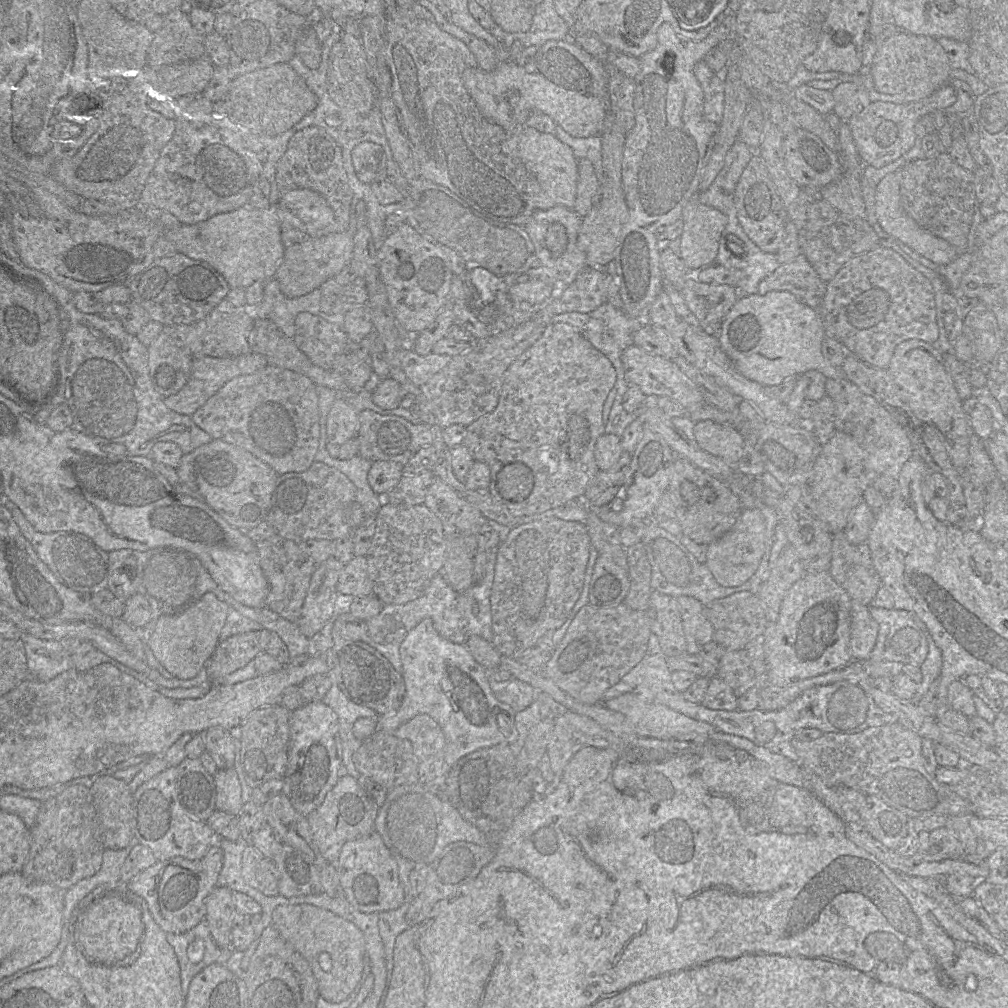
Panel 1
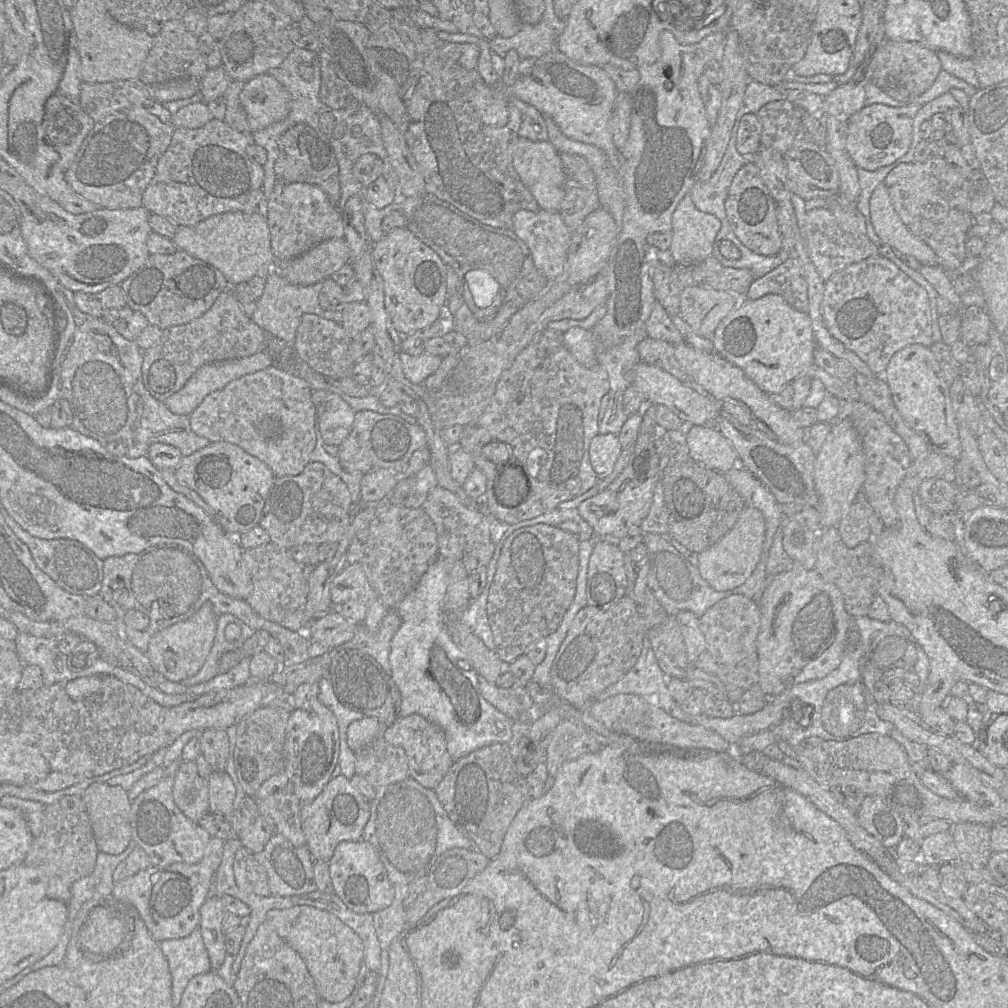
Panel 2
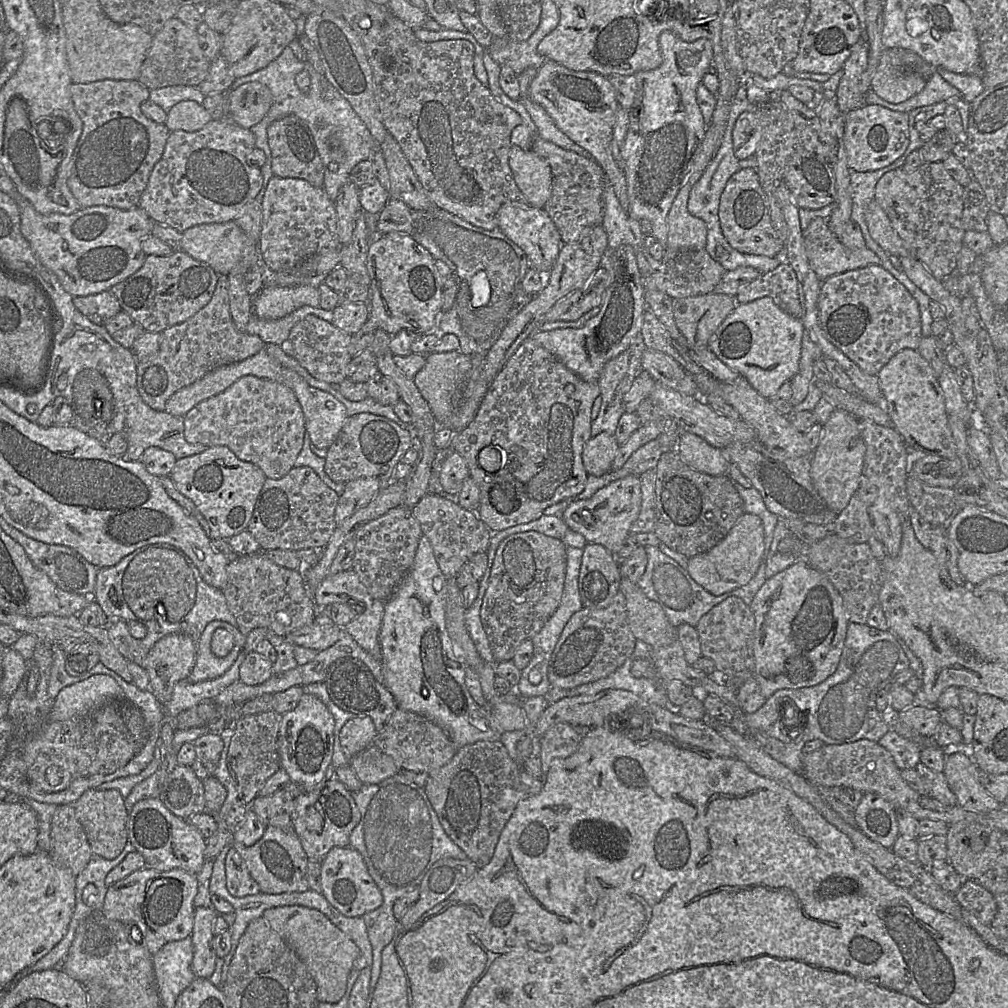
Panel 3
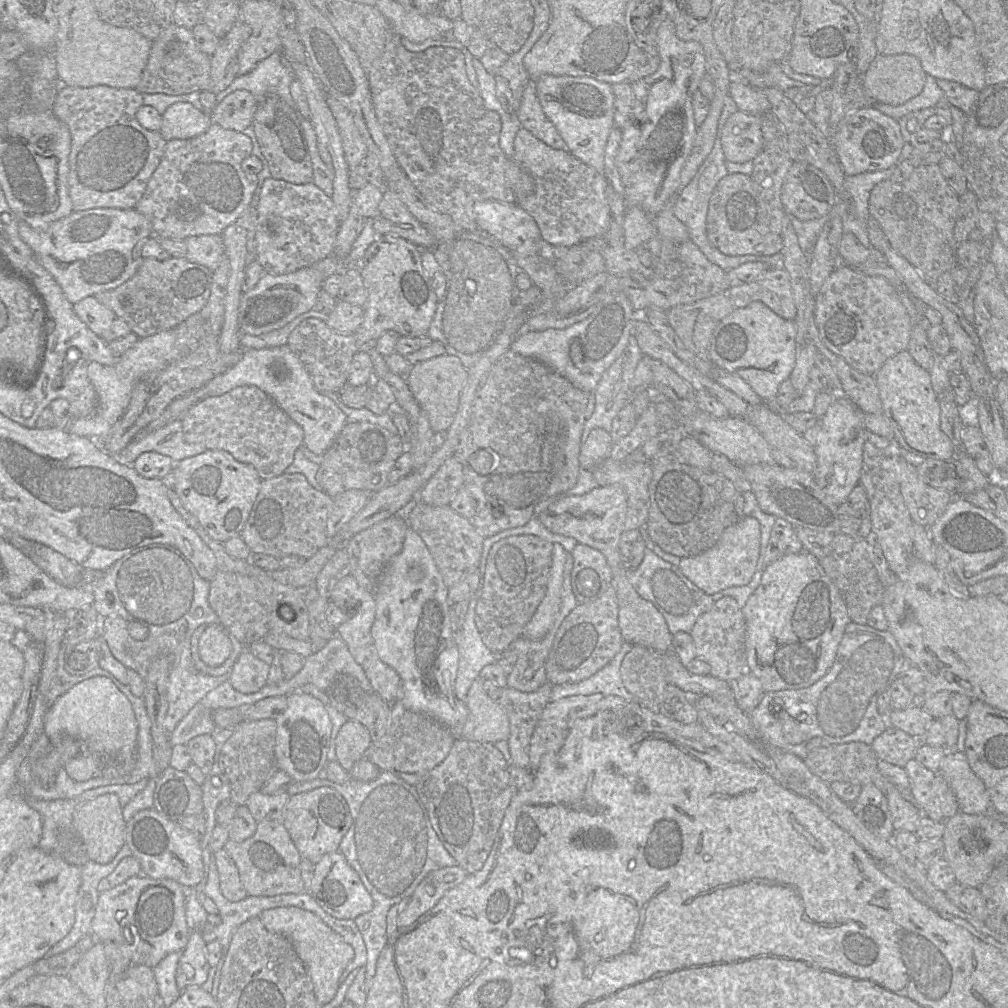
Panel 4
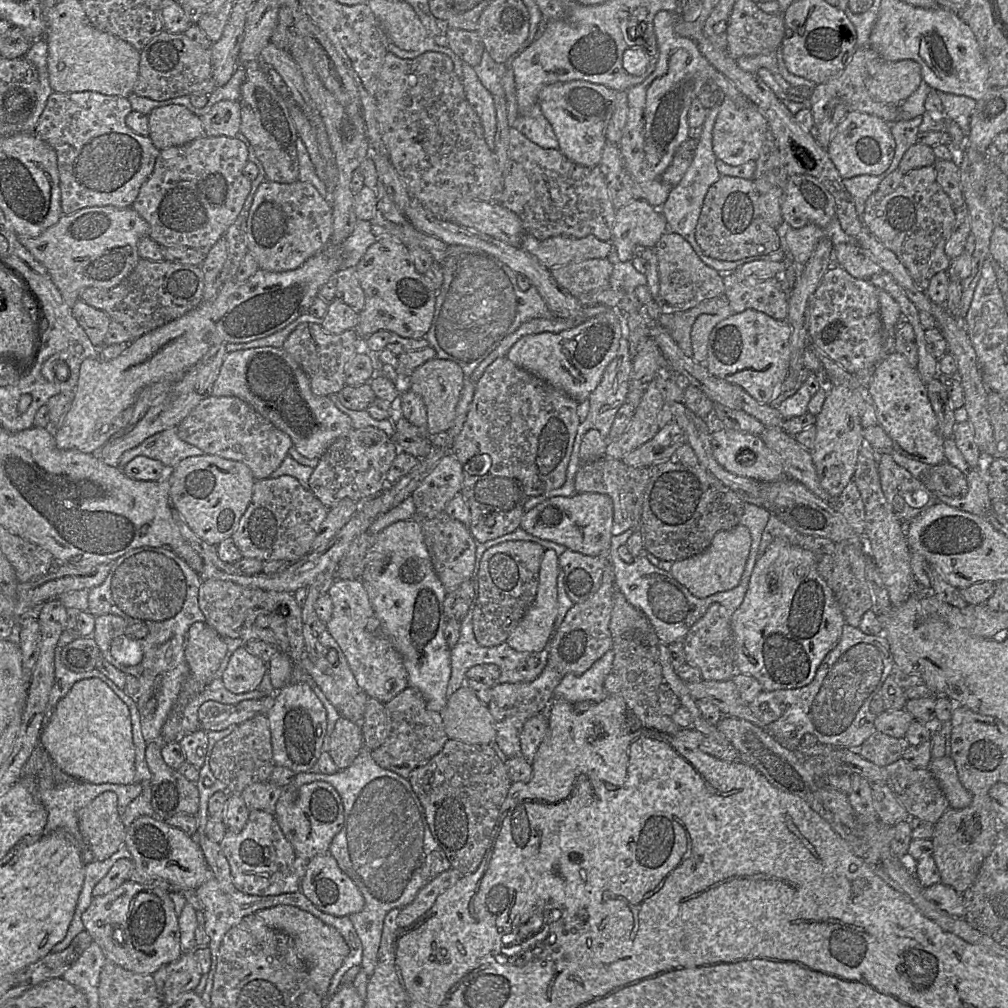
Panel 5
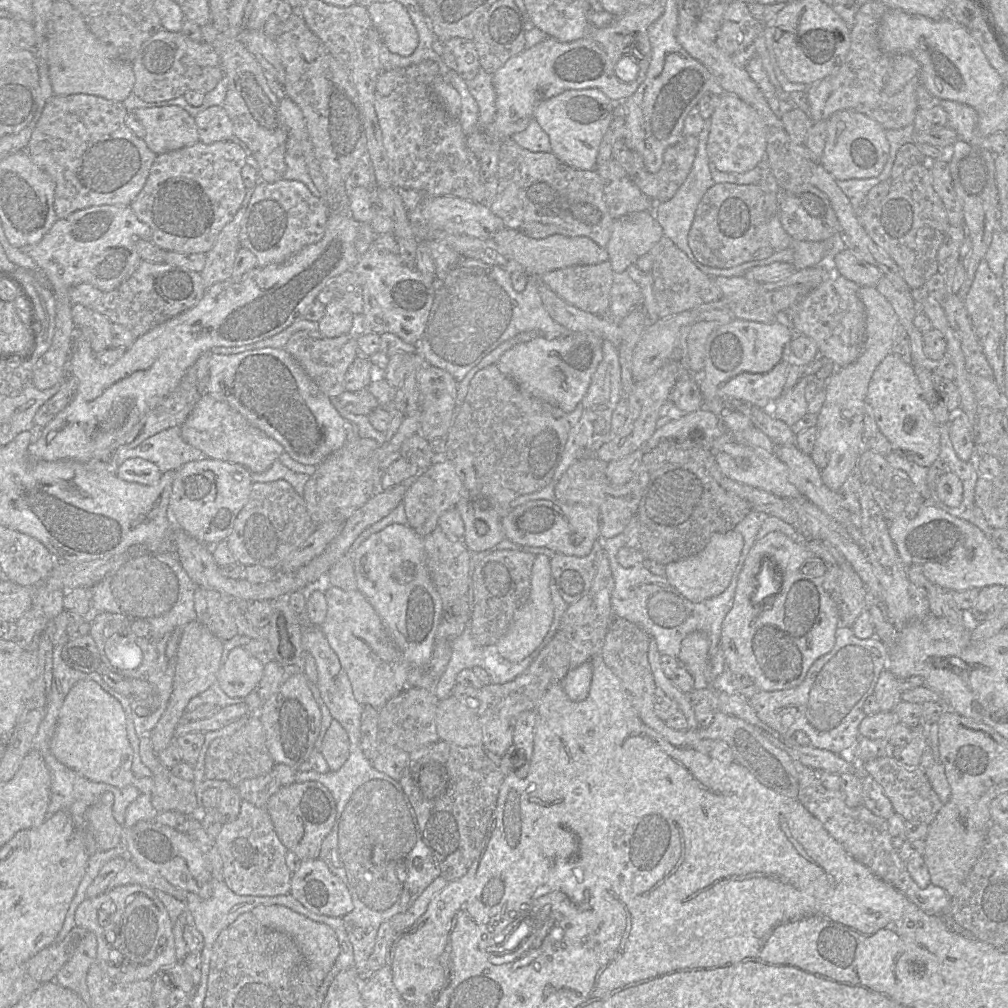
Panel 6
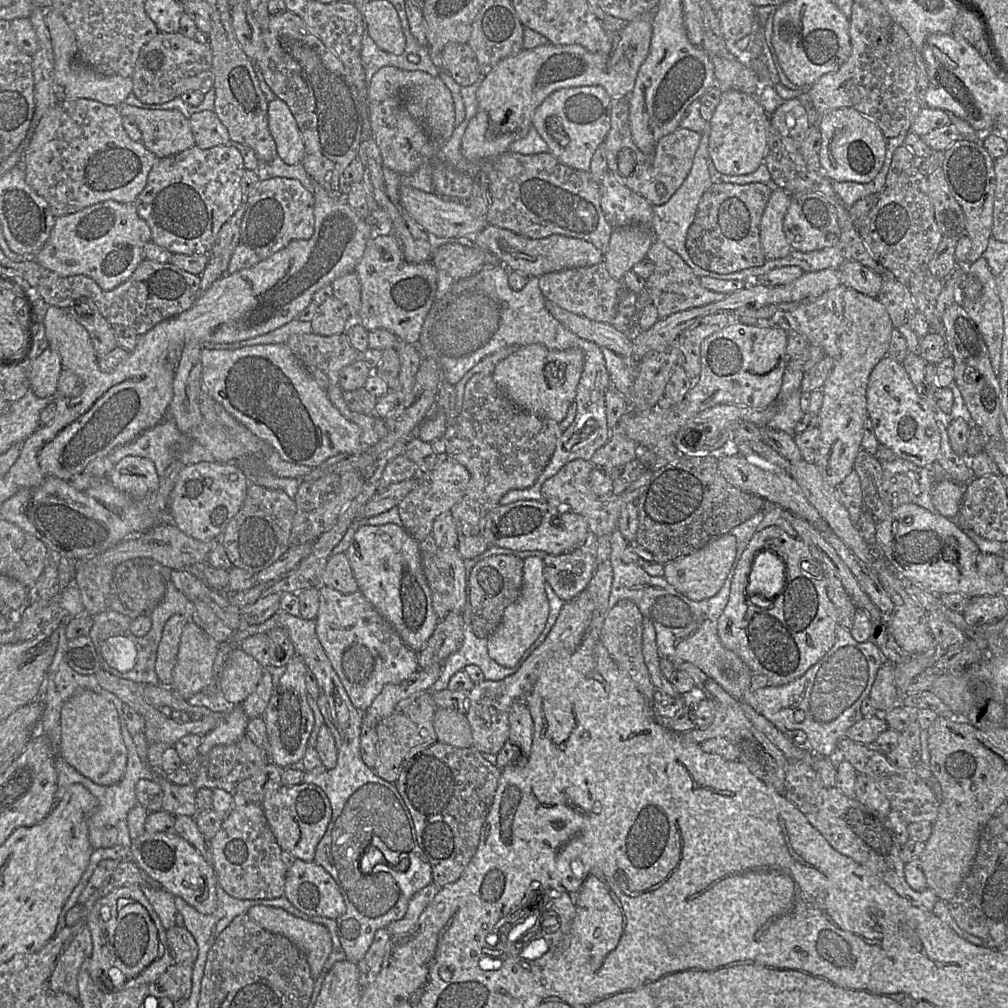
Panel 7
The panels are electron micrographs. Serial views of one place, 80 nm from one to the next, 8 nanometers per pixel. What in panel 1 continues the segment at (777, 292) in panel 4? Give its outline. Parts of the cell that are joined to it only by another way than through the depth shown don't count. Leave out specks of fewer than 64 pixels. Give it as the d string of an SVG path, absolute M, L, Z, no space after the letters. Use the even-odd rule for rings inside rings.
M804 255L790 262L780 264L758 286L757 294L769 291L788 291L803 304L819 309L826 291L826 283L821 280Z

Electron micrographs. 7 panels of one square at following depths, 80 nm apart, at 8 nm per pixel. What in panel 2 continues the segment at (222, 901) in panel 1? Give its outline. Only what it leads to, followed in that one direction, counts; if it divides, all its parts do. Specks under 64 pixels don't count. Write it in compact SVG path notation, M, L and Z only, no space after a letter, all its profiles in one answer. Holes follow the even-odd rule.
M217 894L207 898L200 909L199 928L213 971L219 969L227 954L225 931L222 928L222 921L227 913Z

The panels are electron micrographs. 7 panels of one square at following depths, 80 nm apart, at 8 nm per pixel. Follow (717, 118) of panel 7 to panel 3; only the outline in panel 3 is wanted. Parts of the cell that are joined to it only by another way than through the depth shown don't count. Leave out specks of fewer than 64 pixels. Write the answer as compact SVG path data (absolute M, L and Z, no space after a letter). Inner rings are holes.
M745 111L738 116L732 138L734 155L739 161L756 153L761 138L761 125L754 111Z

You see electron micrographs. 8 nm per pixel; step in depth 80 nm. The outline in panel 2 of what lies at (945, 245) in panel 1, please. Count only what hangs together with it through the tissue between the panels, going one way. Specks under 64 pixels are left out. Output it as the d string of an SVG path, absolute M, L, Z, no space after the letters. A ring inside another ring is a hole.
M883 183L873 191L869 211L875 233L882 242L904 255L914 257L921 265L938 266L934 250L913 235L896 213Z

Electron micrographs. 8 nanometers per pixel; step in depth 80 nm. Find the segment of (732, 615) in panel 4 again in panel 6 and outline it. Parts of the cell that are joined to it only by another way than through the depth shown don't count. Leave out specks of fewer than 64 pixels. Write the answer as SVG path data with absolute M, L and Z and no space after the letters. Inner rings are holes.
M702 631L688 634L681 643L678 655L680 665L685 666L693 676L694 687L697 689L712 686L712 682L716 679L710 666L709 647L708 636Z

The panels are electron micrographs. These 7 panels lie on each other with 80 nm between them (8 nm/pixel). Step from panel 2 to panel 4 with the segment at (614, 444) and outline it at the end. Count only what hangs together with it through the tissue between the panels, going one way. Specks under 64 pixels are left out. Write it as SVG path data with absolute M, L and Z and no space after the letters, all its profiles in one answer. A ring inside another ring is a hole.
M601 428L593 429L581 446L579 453L580 468L593 470L610 458L614 440L610 433Z

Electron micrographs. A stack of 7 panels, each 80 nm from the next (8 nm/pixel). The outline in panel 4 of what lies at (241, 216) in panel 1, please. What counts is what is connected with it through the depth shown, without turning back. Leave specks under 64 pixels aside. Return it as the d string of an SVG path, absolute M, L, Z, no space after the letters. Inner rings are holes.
M221 235L190 236L183 240L187 246L186 258L215 270L225 256L225 249Z

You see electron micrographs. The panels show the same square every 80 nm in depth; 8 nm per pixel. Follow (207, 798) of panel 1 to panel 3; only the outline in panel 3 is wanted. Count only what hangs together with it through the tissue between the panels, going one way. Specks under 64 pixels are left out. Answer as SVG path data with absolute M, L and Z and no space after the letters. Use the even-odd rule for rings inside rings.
M178 765L160 784L158 798L174 815L189 819L206 810L203 781L191 766Z

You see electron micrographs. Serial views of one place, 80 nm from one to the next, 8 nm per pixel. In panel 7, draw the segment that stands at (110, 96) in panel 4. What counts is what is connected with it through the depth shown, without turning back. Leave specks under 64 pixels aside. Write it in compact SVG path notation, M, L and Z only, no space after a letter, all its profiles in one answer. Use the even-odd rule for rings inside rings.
M81 98L56 101L44 114L32 134L22 166L26 183L47 201L55 217L75 213L107 200L134 203L144 189L148 174L158 158L141 141L133 141L128 136L122 120L123 116L116 106Z

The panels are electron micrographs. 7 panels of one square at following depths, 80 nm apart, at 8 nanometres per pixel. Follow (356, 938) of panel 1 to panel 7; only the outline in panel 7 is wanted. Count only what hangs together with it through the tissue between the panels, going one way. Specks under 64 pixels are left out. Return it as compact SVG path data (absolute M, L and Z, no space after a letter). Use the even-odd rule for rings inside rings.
M269 906L251 907L247 915L266 931L285 936L295 944L305 955L313 979L322 974L333 948L326 927Z

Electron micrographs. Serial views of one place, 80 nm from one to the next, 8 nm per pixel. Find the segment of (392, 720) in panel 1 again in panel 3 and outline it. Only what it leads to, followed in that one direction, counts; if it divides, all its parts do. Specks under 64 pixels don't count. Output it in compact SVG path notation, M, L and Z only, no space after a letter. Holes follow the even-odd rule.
M422 536L419 540L417 551L414 558L414 563L406 575L406 577L399 584L393 595L385 601L384 615L382 625L379 633L379 643L381 647L381 664L383 683L385 687L392 693L397 703L398 708L406 711L410 711L419 715L422 715L429 720L440 726L449 736L457 749L473 744L478 741L497 741L500 740L501 735L504 733L500 728L498 722L492 716L488 705L479 705L471 696L465 683L466 665L463 650L460 646L453 642L446 627L446 598L448 592L449 578L447 578L436 561L433 548L429 539L426 536Z

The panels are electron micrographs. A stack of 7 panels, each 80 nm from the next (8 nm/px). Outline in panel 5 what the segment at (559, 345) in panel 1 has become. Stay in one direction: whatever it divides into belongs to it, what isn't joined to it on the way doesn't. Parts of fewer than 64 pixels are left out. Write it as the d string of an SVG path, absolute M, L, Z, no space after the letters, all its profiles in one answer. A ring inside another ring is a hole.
M506 356L499 357L485 369L475 384L474 396L462 430L453 440L448 452L453 455L463 467L463 483L460 493L469 506L471 519L468 527L478 544L499 538L520 528L522 517L528 511L526 504L531 498L544 495L549 491L562 488L565 485L567 482L567 469L571 459L577 429L581 423L577 415L578 405L579 403L567 394L552 387L530 372L516 366Z

